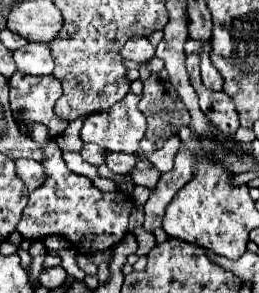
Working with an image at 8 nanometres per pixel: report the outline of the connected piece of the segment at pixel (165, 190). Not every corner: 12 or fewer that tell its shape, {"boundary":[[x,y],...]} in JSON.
{"boundary":[[180,146],[174,168],[152,190],[144,230],[162,228],[162,214],[190,180],[194,158]]}

